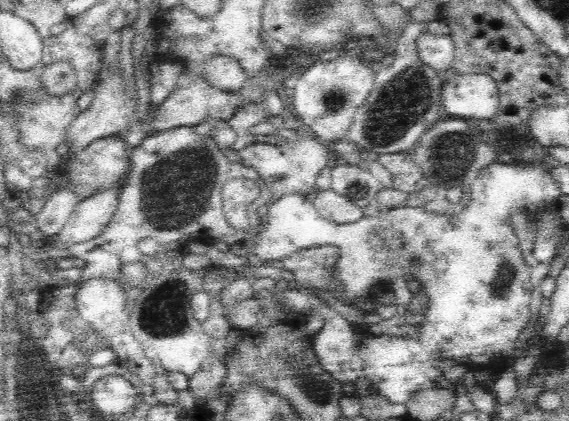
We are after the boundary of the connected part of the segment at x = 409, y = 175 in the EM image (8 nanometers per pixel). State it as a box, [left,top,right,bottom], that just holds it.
[378,154,424,192]

